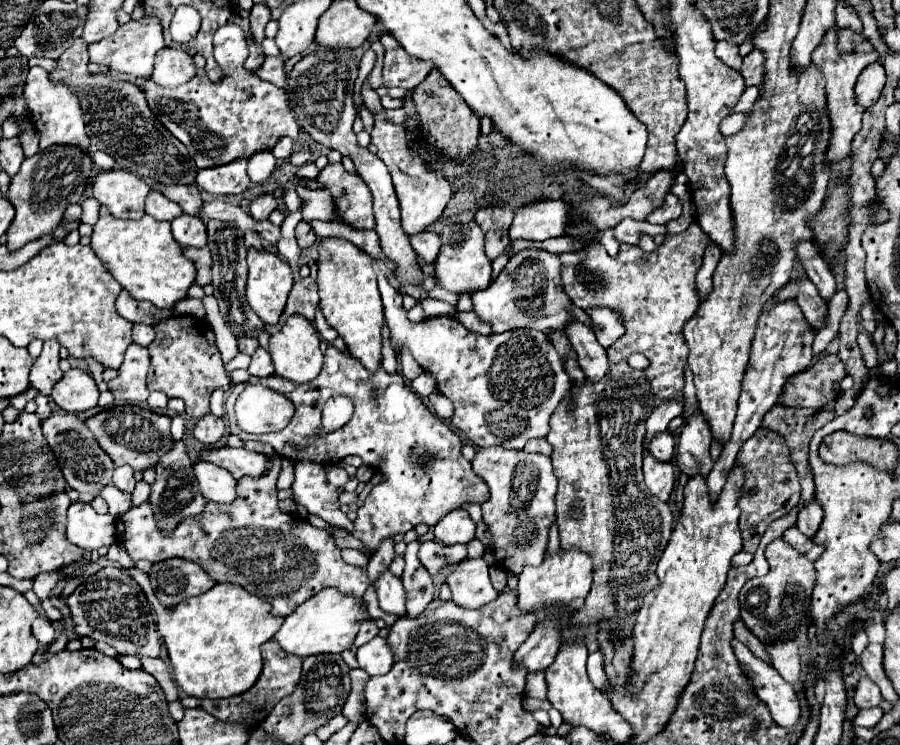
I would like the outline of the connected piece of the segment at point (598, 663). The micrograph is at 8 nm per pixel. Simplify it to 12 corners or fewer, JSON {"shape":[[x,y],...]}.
{"shape":[[603,652],[589,654],[587,673],[603,692],[607,674],[603,670]]}

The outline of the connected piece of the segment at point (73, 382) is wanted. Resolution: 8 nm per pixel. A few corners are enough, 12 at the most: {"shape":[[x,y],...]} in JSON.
{"shape":[[73,368],[51,398],[65,412],[97,406],[99,390],[87,372]]}

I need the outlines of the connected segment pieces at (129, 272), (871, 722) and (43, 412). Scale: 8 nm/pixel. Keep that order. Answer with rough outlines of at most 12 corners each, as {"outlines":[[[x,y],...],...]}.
{"outlines":[[[101,208],[91,246],[135,300],[173,308],[195,282],[169,222]],[[881,708],[863,710],[855,724],[873,728],[883,716]],[[37,394],[37,416],[41,422],[51,416],[47,396]]]}

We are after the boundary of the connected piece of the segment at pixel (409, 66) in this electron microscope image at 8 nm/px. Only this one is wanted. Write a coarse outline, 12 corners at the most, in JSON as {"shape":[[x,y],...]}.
{"shape":[[391,34],[385,46],[383,84],[415,88],[433,64],[409,56]]}

